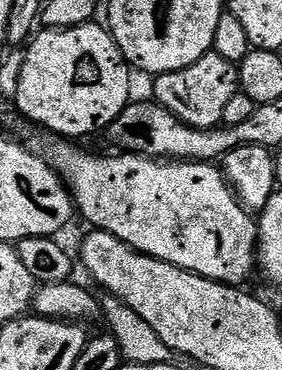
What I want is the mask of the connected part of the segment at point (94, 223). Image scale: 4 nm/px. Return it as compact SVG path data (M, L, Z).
M54 140L48 153L48 161L53 166L54 171L62 177L66 183L67 190L70 191L71 198L80 218L87 222L87 227L95 230L103 230L112 236L116 236L121 242L127 242L133 250L138 250L141 254L147 254L153 258L164 260L176 268L184 268L193 274L204 276L213 282L225 282L228 286L241 287L242 282L250 278L250 273L256 270L256 255L258 253L258 223L255 215L249 214L238 200L238 195L230 188L230 183L226 181L226 175L221 169L217 170L217 165L209 162L183 162L181 160L159 160L157 158L144 158L140 154L129 152L119 153L119 158L101 158L98 154L89 154L86 150L81 150L81 145L70 140Z

